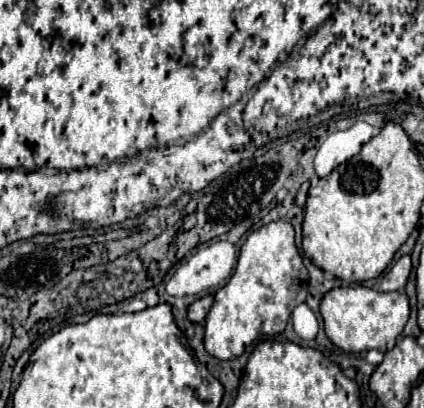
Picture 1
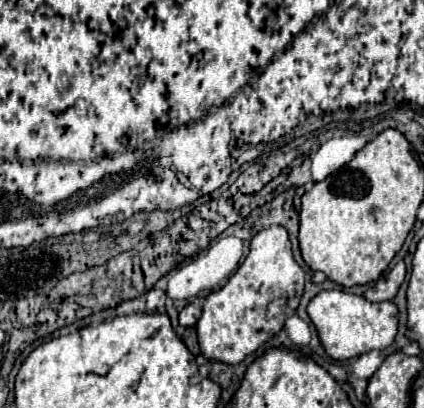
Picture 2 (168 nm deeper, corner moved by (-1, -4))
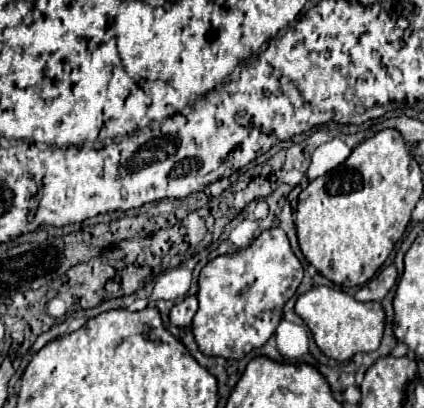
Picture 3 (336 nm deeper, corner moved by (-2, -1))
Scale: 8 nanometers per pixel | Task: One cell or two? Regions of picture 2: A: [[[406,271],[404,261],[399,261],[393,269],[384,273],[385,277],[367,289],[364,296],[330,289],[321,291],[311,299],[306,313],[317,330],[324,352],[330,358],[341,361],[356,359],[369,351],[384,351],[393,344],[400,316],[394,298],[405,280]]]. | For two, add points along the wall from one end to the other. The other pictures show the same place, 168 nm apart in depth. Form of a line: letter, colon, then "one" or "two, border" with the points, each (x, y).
A: two, border (363, 296), (372, 301), (393, 300)

